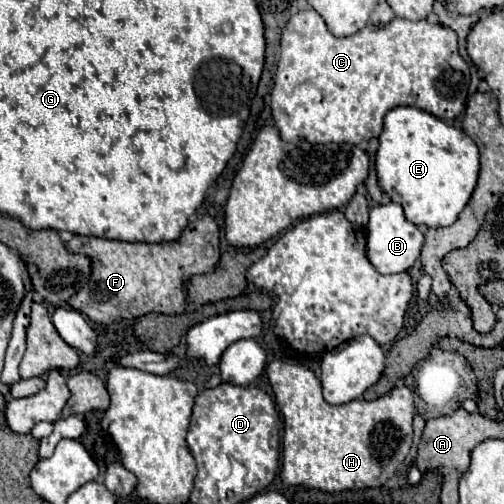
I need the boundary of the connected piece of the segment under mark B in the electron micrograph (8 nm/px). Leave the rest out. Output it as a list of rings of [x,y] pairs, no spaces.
[[[388,203],[388,205],[376,205],[370,209],[370,221],[366,225],[366,257],[382,275],[402,273],[408,271],[414,261],[420,257],[420,249],[424,245],[422,231],[412,225],[406,217],[400,205]]]

